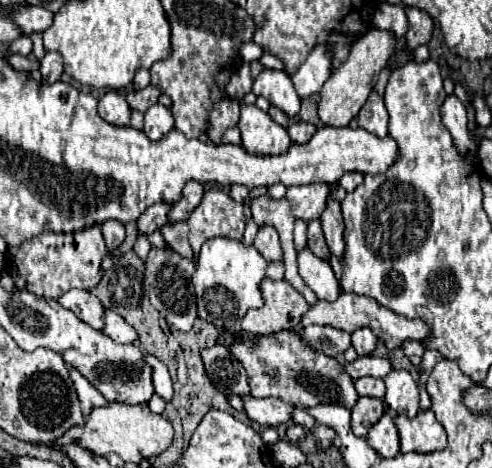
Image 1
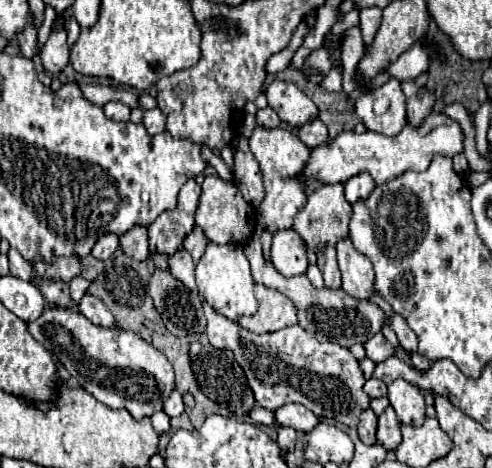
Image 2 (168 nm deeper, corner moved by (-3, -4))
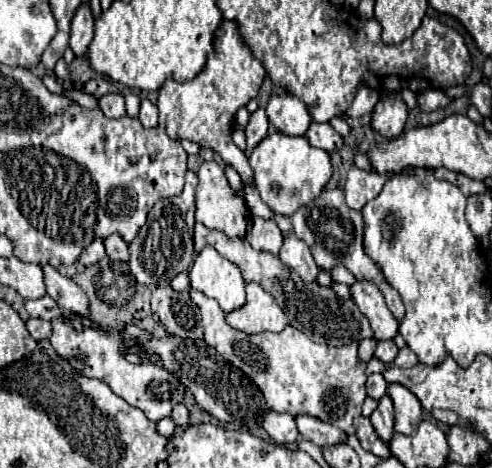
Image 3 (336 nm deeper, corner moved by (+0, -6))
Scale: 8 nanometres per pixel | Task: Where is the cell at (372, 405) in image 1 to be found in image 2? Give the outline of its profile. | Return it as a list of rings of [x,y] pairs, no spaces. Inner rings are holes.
[[[370,407],[364,409],[364,413],[360,415],[360,421],[358,421],[358,435],[364,445],[376,443],[376,425],[378,425],[376,413]]]

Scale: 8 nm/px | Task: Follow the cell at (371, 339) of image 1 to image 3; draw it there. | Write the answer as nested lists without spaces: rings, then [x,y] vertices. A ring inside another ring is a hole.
[[[389,339],[389,341],[379,341],[379,343],[377,343],[377,349],[375,349],[375,357],[389,365],[389,363],[395,359],[397,351],[399,351],[399,349],[397,349],[397,345],[395,345],[391,339]]]

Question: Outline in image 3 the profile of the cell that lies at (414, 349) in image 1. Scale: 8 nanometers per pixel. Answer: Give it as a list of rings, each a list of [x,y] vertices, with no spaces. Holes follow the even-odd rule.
[[[337,187],[325,189],[315,201],[311,201],[311,203],[303,205],[301,209],[297,209],[289,219],[291,219],[291,225],[293,225],[295,237],[299,237],[301,241],[307,243],[307,247],[313,253],[315,263],[321,269],[333,269],[337,265],[343,265],[343,267],[347,267],[349,273],[355,275],[355,279],[373,281],[381,289],[389,311],[395,315],[397,321],[403,321],[405,307],[403,307],[401,295],[389,283],[385,283],[385,277],[383,277],[379,265],[365,253],[365,249],[363,249],[363,217],[361,217],[361,211],[355,211],[345,203],[345,197],[343,197],[341,189],[337,189]]]

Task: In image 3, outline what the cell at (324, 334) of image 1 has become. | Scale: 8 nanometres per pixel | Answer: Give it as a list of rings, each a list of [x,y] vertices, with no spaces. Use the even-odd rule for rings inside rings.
[[[363,339],[363,341],[359,343],[359,355],[361,355],[361,359],[363,359],[363,361],[369,361],[369,359],[373,357],[375,345],[377,345],[377,341],[375,341],[375,339]]]

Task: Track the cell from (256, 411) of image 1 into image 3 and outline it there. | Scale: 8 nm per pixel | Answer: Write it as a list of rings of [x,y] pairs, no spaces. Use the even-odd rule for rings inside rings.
[[[299,415],[295,421],[297,421],[297,429],[299,429],[301,437],[309,439],[317,447],[339,445],[339,443],[347,441],[347,435],[341,429],[337,429],[329,423],[321,423],[319,419],[313,419],[309,415]]]

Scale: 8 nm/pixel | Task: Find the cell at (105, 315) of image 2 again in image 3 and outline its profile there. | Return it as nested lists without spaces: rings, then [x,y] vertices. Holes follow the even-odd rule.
[[[49,263],[41,265],[43,267],[43,279],[45,279],[45,289],[47,295],[63,309],[79,315],[89,315],[89,301],[85,299],[85,293],[77,283],[73,283],[69,277],[63,277],[55,267]]]

